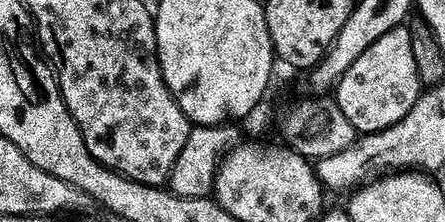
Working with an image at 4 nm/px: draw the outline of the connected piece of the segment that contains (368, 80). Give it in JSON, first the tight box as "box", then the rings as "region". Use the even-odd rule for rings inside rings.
{"box":[335,26,423,136],"region":[[[402,26],[386,33],[377,43],[365,51],[361,58],[349,68],[349,72],[340,78],[336,88],[337,99],[335,104],[351,124],[356,133],[366,136],[379,134],[396,126],[416,106],[417,100],[423,93],[420,76],[417,75],[417,62],[413,55],[412,34],[408,27]]]}

